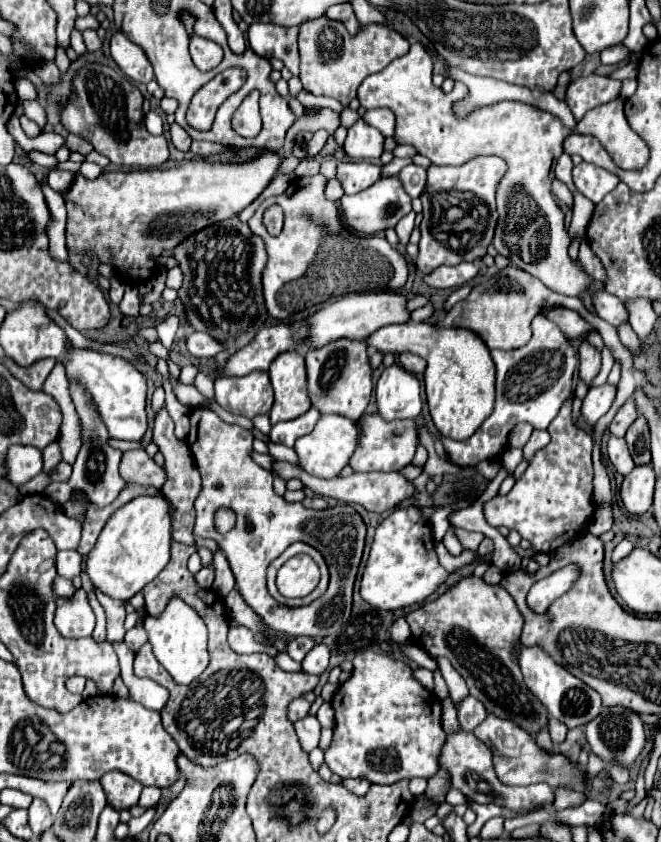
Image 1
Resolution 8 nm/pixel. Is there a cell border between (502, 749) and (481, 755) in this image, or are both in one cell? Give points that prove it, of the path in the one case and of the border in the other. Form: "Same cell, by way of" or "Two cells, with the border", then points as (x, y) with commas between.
Two cells, with the border (474, 732), (483, 743), (486, 743), (492, 749), (493, 767), (501, 783), (507, 784), (509, 787), (518, 787), (545, 782), (554, 790)

